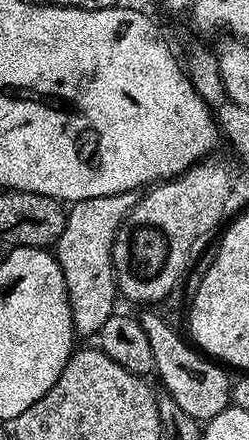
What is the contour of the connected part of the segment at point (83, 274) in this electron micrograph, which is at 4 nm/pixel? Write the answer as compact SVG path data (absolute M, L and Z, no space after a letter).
M124 192L78 200L68 209L65 229L55 243L55 255L67 286L73 331L78 337L96 337L103 322L114 315L116 308L113 307L119 301L119 293L117 279L113 277L113 243L121 223L137 205L138 199L137 192Z

